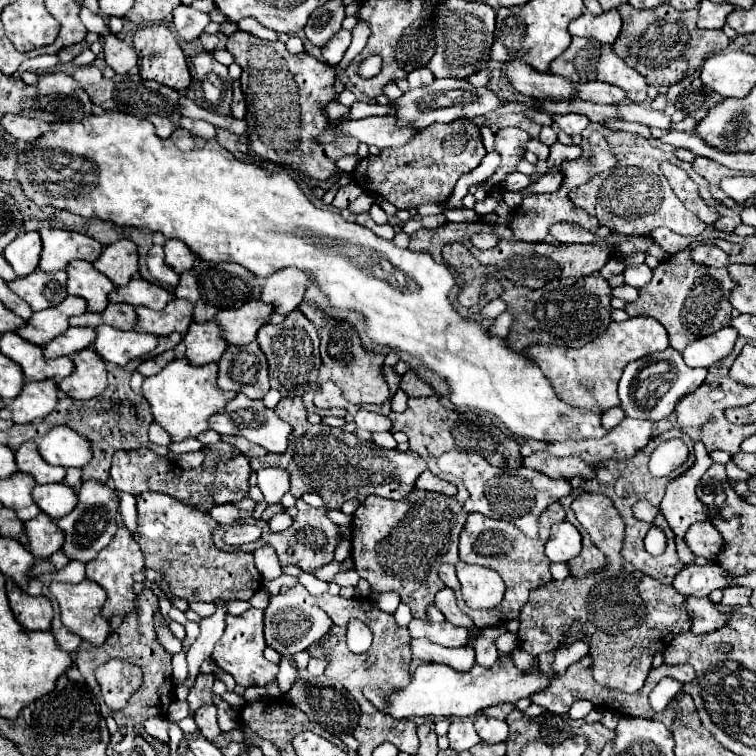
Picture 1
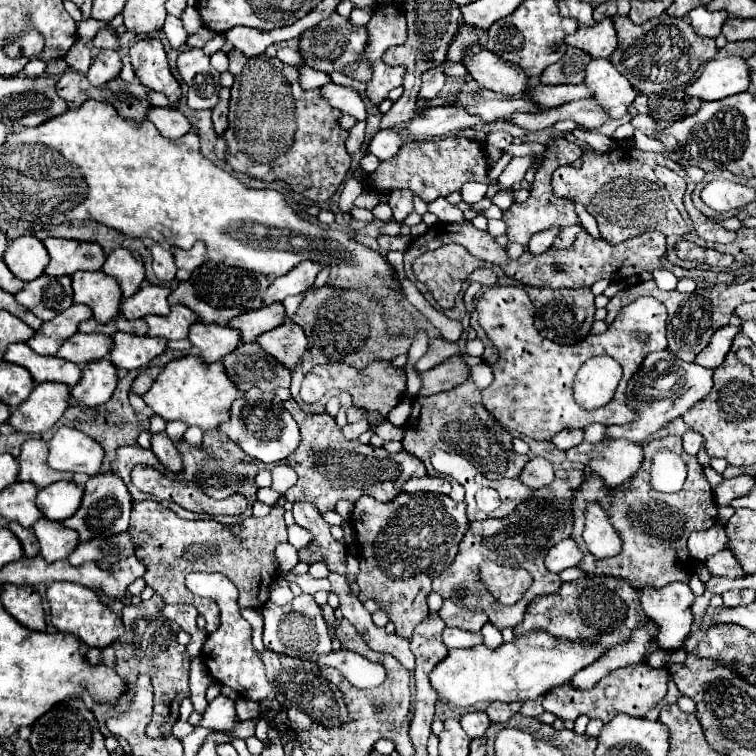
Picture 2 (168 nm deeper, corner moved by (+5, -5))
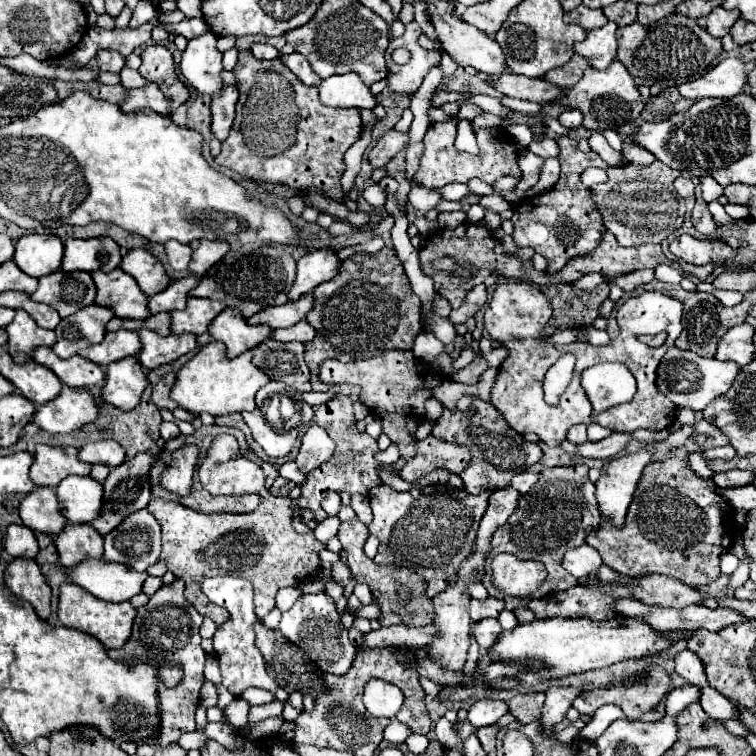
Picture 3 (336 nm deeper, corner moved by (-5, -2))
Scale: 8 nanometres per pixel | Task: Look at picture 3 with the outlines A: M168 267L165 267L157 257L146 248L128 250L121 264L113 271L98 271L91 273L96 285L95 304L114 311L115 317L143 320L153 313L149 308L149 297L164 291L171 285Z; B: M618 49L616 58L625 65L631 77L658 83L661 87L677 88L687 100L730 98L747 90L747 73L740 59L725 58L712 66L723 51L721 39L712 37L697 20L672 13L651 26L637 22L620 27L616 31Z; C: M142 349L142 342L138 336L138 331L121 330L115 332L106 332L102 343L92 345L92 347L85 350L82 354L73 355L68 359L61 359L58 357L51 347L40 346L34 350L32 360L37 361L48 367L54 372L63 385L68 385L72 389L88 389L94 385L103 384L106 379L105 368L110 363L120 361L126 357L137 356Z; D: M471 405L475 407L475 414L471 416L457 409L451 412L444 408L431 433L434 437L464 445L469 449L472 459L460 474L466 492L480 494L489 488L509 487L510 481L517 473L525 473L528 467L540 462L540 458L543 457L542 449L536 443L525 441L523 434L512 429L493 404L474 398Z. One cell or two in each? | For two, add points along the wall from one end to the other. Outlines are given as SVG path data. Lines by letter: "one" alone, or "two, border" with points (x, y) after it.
A: two, border (119, 267), (125, 270), (135, 280), (139, 288), (149, 296)
B: two, border (713, 67), (698, 78), (683, 82), (677, 88)
C: two, border (82, 354), (84, 357), (96, 362), (103, 369)
D: one

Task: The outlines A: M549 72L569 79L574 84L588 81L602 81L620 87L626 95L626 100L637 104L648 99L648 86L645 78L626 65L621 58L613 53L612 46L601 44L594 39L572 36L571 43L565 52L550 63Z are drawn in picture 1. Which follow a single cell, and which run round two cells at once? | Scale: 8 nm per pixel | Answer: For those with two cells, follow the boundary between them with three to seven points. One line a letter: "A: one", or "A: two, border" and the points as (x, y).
A: two, border (602, 44), (596, 64), (596, 79)

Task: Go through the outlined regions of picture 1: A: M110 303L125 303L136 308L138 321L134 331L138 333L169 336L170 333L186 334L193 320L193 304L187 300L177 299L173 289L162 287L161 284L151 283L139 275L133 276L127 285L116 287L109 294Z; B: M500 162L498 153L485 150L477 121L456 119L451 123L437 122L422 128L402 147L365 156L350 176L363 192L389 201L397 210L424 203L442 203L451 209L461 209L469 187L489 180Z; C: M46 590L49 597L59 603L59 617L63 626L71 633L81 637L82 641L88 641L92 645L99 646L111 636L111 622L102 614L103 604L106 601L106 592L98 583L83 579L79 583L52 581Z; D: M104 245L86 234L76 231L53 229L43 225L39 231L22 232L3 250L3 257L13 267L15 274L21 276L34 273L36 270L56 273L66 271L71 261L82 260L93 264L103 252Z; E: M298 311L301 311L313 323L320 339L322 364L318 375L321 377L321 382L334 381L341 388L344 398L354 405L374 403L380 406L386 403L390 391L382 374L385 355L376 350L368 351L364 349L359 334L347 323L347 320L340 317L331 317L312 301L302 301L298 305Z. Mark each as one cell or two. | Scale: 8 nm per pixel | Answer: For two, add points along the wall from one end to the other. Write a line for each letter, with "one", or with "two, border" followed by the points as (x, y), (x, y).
A: two, border (176, 298), (159, 310), (139, 305), (135, 307)
B: two, border (488, 152), (475, 168), (466, 172), (458, 180), (444, 204)
C: one
D: two, border (38, 231), (41, 239), (38, 269)
E: one

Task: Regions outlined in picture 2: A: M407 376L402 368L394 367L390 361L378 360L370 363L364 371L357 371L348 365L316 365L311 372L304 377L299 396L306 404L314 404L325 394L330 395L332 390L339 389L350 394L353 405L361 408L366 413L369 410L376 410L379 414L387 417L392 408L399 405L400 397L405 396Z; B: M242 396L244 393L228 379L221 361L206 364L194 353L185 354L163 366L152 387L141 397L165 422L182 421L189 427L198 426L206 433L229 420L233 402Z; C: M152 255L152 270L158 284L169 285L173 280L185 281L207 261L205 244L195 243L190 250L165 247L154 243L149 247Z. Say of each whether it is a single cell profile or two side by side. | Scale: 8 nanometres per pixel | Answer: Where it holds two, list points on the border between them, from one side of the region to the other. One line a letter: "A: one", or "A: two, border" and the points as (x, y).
A: one
B: one
C: two, border (170, 248), (176, 269), (175, 277)

